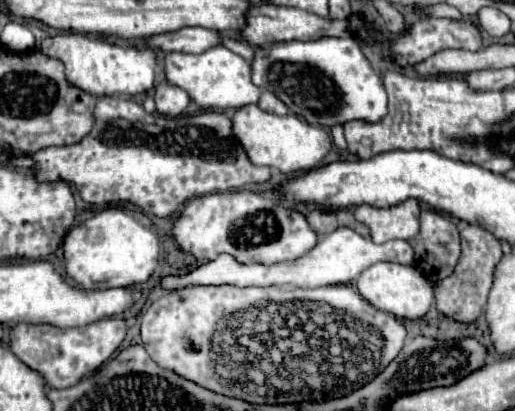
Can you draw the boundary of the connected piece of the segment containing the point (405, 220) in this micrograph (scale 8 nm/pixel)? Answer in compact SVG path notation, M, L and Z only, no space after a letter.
M412 198L390 208L374 208L364 204L354 208L354 216L370 228L372 240L376 244L396 238L408 240L416 236L420 228L420 206L418 200Z

